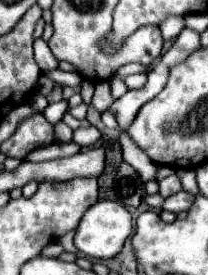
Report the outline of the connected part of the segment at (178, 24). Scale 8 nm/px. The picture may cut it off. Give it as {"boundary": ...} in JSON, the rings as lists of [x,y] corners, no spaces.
{"boundary":[[[168,17],[162,25],[160,25],[160,31],[163,39],[174,39],[180,31],[184,29],[184,19],[182,17]]]}

